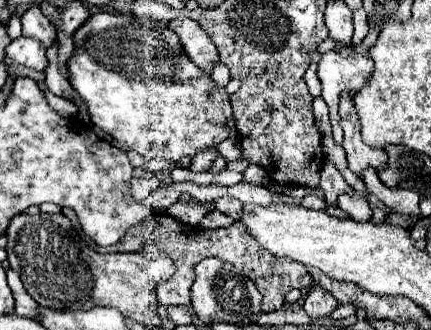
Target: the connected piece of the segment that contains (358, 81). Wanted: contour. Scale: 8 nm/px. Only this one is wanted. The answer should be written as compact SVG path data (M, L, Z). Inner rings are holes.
M330 51L330 53L324 53L322 55L322 61L318 65L318 77L320 77L320 83L322 83L322 99L326 101L328 109L330 109L330 123L332 123L332 133L334 133L334 141L340 145L342 143L342 127L338 125L340 123L340 115L338 115L338 97L342 93L352 93L356 95L358 89L366 87L366 81L370 79L370 73L372 73L372 61L370 57L366 55L340 55L338 51Z

